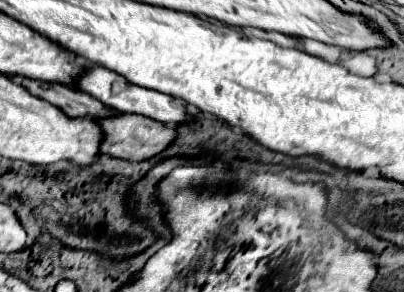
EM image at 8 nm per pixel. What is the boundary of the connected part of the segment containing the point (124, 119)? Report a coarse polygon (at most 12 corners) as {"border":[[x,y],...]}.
{"border":[[123,114],[97,122],[99,150],[145,160],[177,132],[147,116]]}

